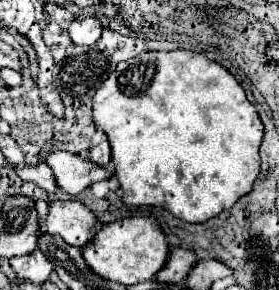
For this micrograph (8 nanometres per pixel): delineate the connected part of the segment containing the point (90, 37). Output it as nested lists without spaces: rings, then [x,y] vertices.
[[[87,17],[87,19],[75,19],[69,25],[69,37],[75,45],[93,45],[99,37],[101,37],[101,23],[95,17]]]

